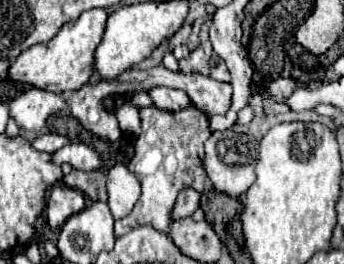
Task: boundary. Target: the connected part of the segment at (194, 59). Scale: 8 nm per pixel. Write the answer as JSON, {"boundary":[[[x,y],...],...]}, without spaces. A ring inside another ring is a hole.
{"boundary":[[[209,21],[201,25],[201,31],[199,31],[199,45],[195,51],[191,51],[185,59],[179,61],[179,67],[183,73],[201,73],[201,75],[209,75],[217,81],[229,81],[231,75],[227,71],[227,65],[223,63],[223,59],[219,55],[215,55],[211,43],[209,43],[209,37],[207,37],[207,31],[209,31]]]}

